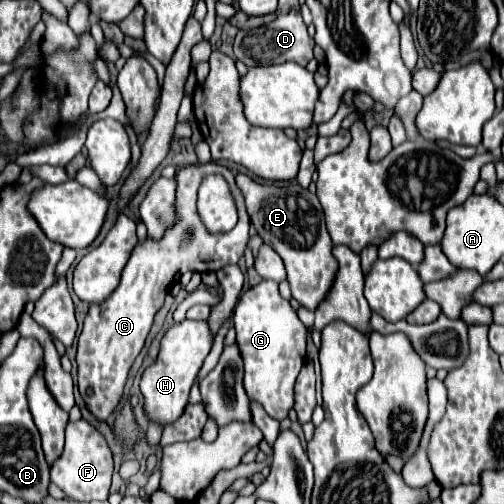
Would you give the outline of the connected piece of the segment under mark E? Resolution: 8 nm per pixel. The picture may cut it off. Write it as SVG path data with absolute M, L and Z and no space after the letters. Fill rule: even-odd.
M238 174L236 184L246 198L246 210L256 232L284 260L292 298L304 308L316 310L330 292L338 272L338 262L332 256L332 240L324 222L324 210L316 194L300 188L296 182L282 188L274 184L258 184L246 174Z

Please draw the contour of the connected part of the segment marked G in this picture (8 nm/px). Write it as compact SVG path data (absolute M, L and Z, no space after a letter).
M262 280L240 296L232 314L236 344L244 358L244 390L250 400L258 402L268 416L284 420L294 406L294 382L306 356L306 326L298 320L296 310L278 292L278 284Z

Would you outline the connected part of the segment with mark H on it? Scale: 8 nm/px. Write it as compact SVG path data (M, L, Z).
M184 320L168 328L160 342L160 352L156 362L144 370L140 380L140 390L144 396L144 410L148 420L154 420L162 426L178 420L188 404L190 388L196 382L196 376L212 348L214 334L208 326L208 320Z

